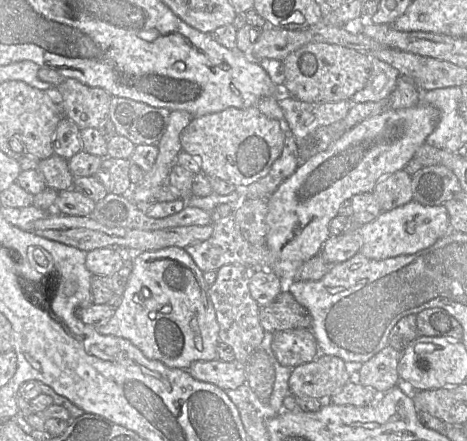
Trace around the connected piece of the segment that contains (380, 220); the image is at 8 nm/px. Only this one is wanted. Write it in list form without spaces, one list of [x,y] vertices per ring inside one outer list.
[[[412,200],[403,206],[383,211],[374,221],[360,226],[362,246],[359,252],[373,260],[411,255],[432,246],[450,230],[450,218],[444,204],[425,206]]]

